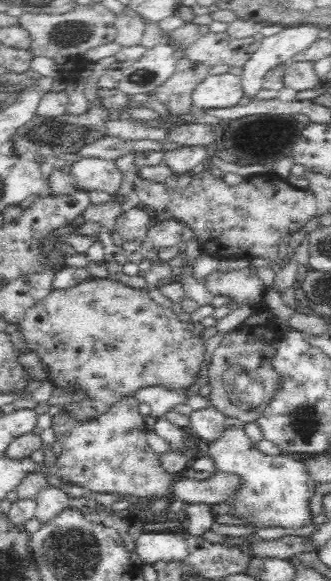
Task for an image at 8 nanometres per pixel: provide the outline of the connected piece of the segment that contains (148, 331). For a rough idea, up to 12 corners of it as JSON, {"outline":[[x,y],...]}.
{"outline":[[146,288],[52,290],[17,330],[81,423],[183,391],[204,328]]}

